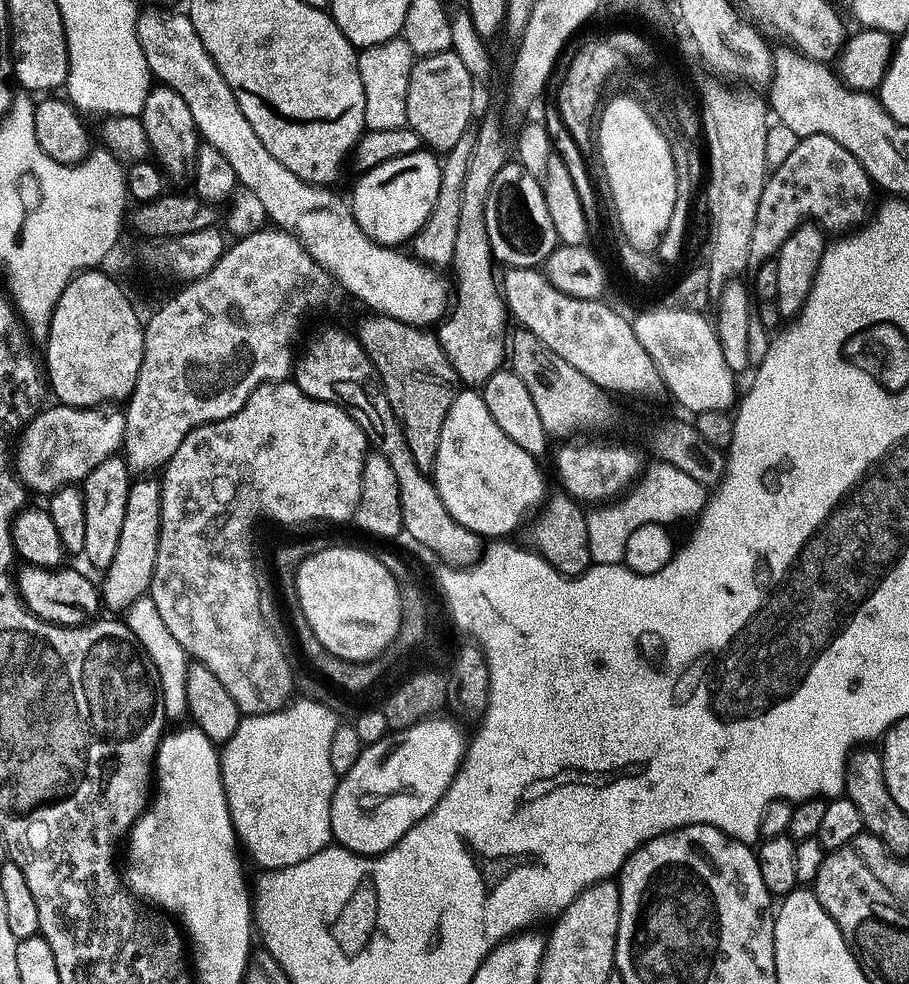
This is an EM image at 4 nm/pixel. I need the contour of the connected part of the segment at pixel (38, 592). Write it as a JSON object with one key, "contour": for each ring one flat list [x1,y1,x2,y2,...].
{"contour":[[68,566,57,569,21,567,18,572,18,587,28,611,59,628,83,628,91,625,102,612,102,592,97,581,95,584,90,577,83,576,80,572,71,572]]}

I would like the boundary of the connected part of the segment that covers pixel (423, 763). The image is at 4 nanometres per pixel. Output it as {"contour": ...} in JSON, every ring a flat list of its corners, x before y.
{"contour":[[455,719,423,720,404,732,389,734,376,745,363,749,358,764,339,781,336,796,332,800,332,839,339,847,350,850,356,856,380,856,388,852,422,818,426,818,442,802,452,780,460,773,460,765,466,755,466,736]]}

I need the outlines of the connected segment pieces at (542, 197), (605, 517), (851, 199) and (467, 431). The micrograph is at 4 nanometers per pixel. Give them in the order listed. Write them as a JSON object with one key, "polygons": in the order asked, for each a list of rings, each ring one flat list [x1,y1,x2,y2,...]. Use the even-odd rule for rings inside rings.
{"polygons":[[[509,162,495,179,486,202,486,225,495,259,501,265,504,263,505,269,539,269,561,247,543,185,519,162]],[[656,464,616,503,608,504,588,516,590,552,593,565,624,564,634,531,646,525,671,527,684,518,692,519,703,512,710,496,700,483,677,467]],[[829,136,803,137,790,158,767,178,749,248,751,259,765,262,776,258,784,241,805,222,815,222,828,234,848,234,859,229,869,219,873,207,872,192,874,185,867,170,846,146,838,146,838,142],[824,208,826,216,820,216]],[[460,390,455,393,453,405,450,406,446,422,443,423,434,469,434,483,454,522,466,526,466,530,470,530,475,536,496,542,501,538,512,538,512,535,527,522,531,512,541,511,546,500,544,476,540,473,541,463,537,457,522,450,522,447,498,426,494,415,486,406,483,395,476,390,469,391]]]}

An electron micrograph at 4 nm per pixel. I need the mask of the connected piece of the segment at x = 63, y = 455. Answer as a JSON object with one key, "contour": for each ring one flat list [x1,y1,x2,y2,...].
{"contour":[[55,407,45,409,23,429,14,454,16,475,35,495,52,496,66,485,83,483,102,462,119,455,124,446,127,415,121,409]]}

